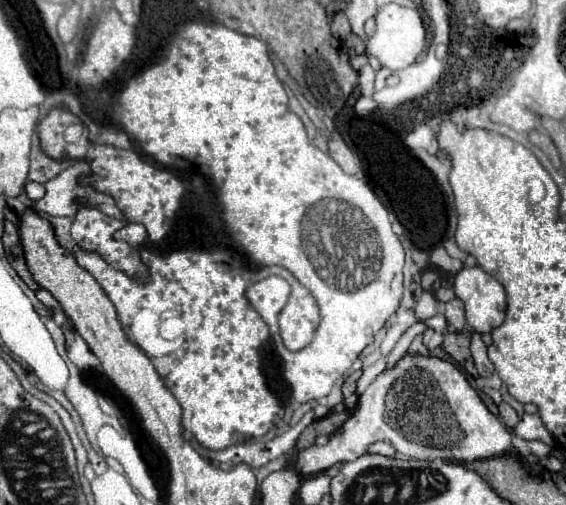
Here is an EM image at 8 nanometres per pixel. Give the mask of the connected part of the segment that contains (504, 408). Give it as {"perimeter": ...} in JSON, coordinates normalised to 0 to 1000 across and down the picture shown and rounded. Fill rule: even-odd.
{"perimeter":[[[894,796],[880,800],[880,812],[883,812],[883,824],[887,824],[887,832],[894,836],[894,844],[908,848],[912,836],[915,836],[915,820],[912,820],[912,812],[908,812],[901,800],[894,800]]]}

